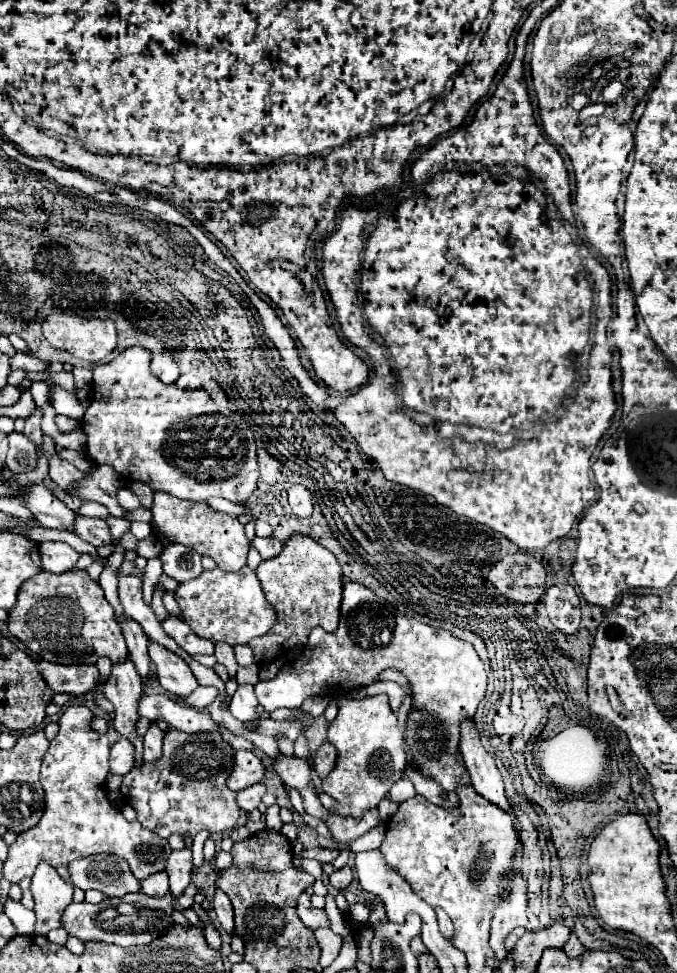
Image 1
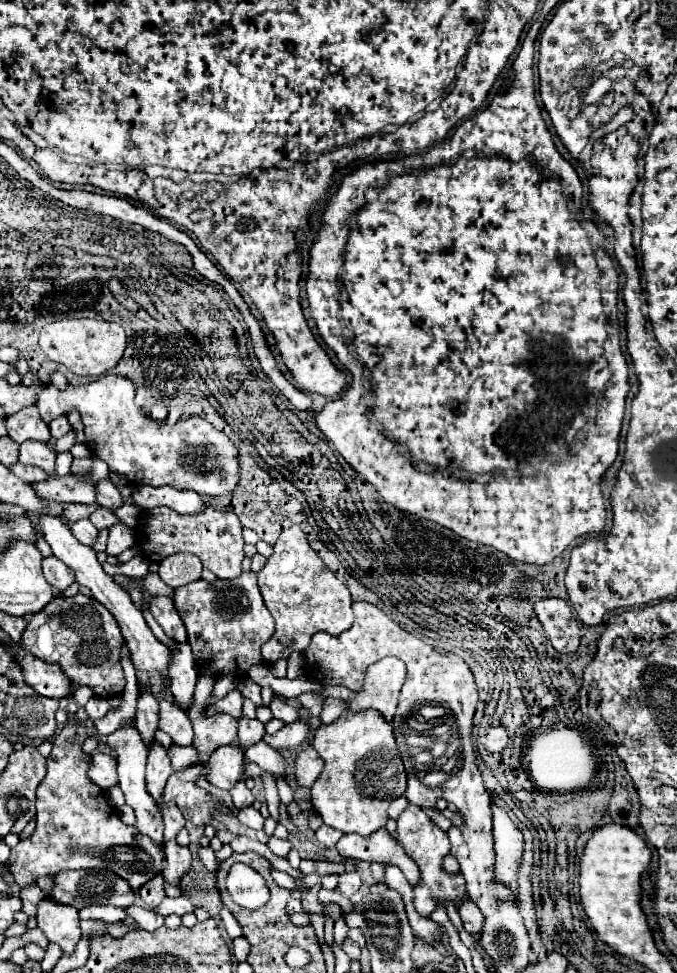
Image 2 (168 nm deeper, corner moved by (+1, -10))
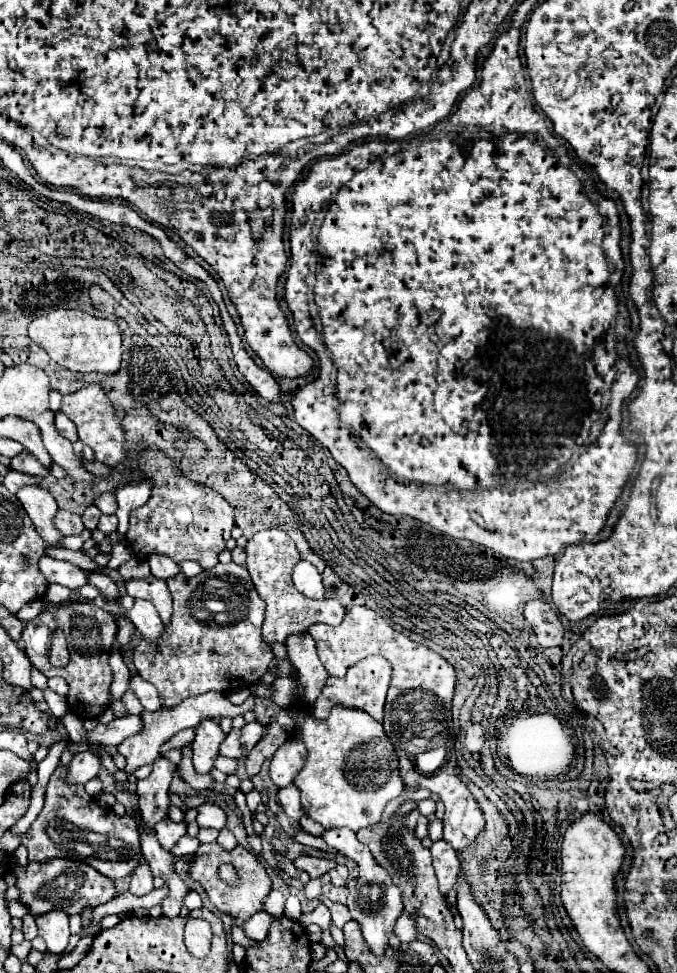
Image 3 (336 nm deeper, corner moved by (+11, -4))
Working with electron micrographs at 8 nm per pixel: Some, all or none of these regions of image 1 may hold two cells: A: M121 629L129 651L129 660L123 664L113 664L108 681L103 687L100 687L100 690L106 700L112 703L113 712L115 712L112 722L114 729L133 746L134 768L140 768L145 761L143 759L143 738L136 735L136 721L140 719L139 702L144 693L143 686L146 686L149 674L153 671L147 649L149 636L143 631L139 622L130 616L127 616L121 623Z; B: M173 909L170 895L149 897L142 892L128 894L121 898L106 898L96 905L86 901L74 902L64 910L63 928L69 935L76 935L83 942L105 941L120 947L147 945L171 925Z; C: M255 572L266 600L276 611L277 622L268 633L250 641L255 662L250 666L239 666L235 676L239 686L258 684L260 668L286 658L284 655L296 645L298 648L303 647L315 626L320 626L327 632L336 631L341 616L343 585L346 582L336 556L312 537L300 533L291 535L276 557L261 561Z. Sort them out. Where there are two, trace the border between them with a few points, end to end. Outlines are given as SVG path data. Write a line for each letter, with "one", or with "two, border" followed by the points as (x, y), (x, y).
A: two, border (128, 660), (135, 668), (142, 686)
B: one
C: one

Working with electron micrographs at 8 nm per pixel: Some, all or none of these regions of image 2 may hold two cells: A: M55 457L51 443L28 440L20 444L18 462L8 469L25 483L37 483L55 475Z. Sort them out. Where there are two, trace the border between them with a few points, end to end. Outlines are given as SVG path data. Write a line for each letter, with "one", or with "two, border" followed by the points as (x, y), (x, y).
A: two, border (18, 462), (38, 466), (48, 476)

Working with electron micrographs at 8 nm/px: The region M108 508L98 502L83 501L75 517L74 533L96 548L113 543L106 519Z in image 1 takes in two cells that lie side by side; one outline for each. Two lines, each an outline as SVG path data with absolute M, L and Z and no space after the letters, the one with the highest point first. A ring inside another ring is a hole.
M83 501L82 506L78 510L78 514L90 518L107 519L109 516L108 508L98 502Z
M76 514L73 532L96 548L113 543L105 519L90 518Z

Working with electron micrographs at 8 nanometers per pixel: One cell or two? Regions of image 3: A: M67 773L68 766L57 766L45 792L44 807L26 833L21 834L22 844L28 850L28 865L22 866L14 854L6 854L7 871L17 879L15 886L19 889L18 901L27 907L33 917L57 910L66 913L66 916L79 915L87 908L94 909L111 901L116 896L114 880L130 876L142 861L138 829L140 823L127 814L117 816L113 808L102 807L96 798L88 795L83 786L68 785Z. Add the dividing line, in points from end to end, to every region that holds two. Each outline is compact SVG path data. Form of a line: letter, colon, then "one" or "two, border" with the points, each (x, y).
A: two, border (29, 862), (42, 861), (53, 857), (68, 857), (86, 862), (113, 880)

